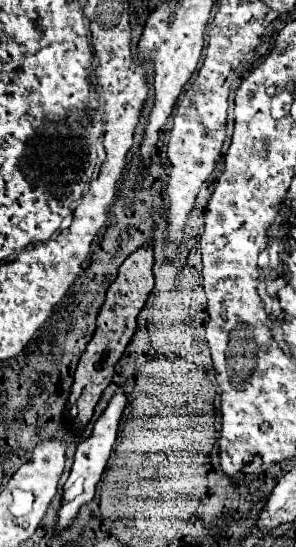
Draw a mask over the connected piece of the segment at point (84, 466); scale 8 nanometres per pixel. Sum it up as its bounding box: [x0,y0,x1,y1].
[58,387,126,529]

